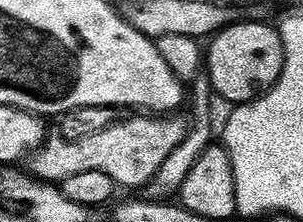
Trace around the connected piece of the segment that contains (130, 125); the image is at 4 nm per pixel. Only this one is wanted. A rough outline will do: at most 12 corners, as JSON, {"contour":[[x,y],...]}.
{"contour":[[131,114],[76,140],[48,135],[25,168],[62,182],[101,170],[150,185],[185,138],[179,114]]}

